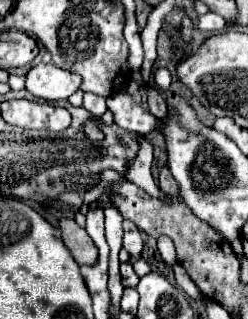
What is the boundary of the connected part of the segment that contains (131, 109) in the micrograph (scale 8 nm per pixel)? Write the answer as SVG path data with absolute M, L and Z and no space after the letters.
M117 92L117 94L109 96L107 108L113 112L113 118L119 128L137 132L141 136L149 134L157 124L161 124L161 120L157 120L153 114L143 110L143 106L125 92Z

